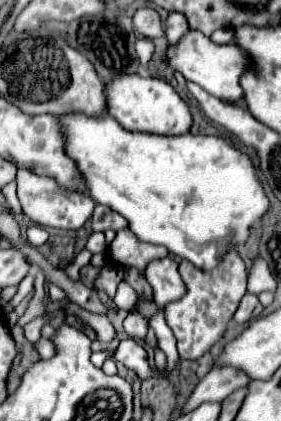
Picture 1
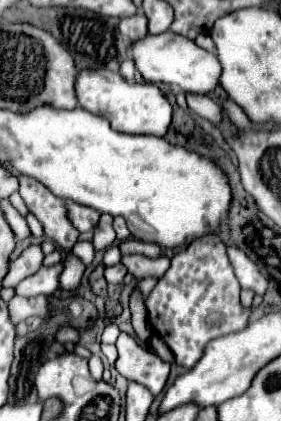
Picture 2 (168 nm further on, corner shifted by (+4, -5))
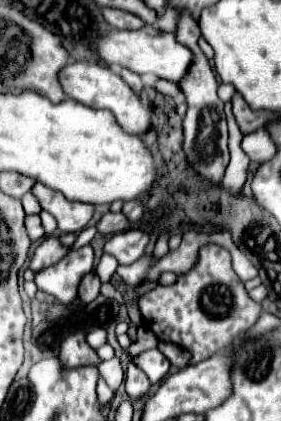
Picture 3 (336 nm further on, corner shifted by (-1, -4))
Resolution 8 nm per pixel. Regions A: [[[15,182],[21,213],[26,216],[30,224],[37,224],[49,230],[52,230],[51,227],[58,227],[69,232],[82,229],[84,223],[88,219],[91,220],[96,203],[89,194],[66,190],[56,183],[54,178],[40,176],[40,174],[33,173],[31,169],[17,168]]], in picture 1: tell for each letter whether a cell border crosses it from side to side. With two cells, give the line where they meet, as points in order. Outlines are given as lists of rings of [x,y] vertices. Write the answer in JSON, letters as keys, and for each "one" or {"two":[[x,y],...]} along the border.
{"A":"one"}

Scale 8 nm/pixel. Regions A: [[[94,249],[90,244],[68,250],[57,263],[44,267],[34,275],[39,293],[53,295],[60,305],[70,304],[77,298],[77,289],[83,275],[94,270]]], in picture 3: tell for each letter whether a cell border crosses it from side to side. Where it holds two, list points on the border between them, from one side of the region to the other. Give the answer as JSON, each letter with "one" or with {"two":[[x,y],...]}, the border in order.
{"A":"one"}

